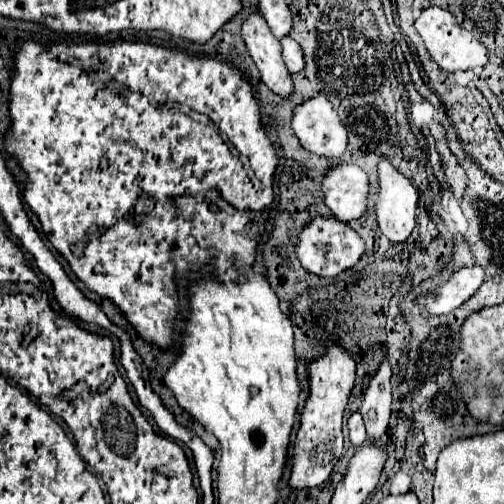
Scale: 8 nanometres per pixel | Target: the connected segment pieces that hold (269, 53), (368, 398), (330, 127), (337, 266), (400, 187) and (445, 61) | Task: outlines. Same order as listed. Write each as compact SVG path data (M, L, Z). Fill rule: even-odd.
M258 11L250 13L242 21L242 39L262 75L262 81L274 93L286 97L292 91L290 73L284 67L284 61L280 55L282 49L280 49L278 39L272 35L264 17Z
M384 361L378 373L374 375L374 379L370 381L364 395L364 403L360 407L360 413L364 417L364 425L368 431L368 439L372 443L386 437L386 431L388 431L388 421L390 421L390 411L392 411L390 409L390 403L392 403L390 375L392 375L390 365L388 361Z
M324 95L312 97L294 107L292 131L310 153L340 157L346 149L346 129Z
M334 215L330 217L312 217L310 223L300 231L296 243L296 255L304 269L322 277L336 277L340 271L352 267L364 253L364 241L360 235L344 221L338 221Z
M380 161L378 163L378 193L376 193L376 221L380 225L380 231L392 241L392 243L402 243L408 239L416 225L416 209L418 209L418 191L412 185L412 181L390 161Z
M426 7L420 17L416 19L416 31L420 33L428 53L432 55L432 59L444 69L444 71L466 71L466 69L476 69L476 67L484 67L488 63L488 49L472 35L468 33L458 21L456 17L442 9L442 7Z

